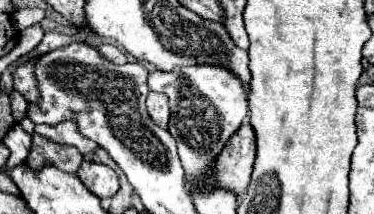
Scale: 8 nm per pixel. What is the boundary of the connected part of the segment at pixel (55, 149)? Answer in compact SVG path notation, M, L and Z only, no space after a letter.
M33 134L33 148L31 148L31 154L25 160L25 164L33 170L39 170L47 164L53 164L53 166L73 174L79 168L81 160L83 160L83 156L77 148L63 146L63 144L51 142L39 134Z

